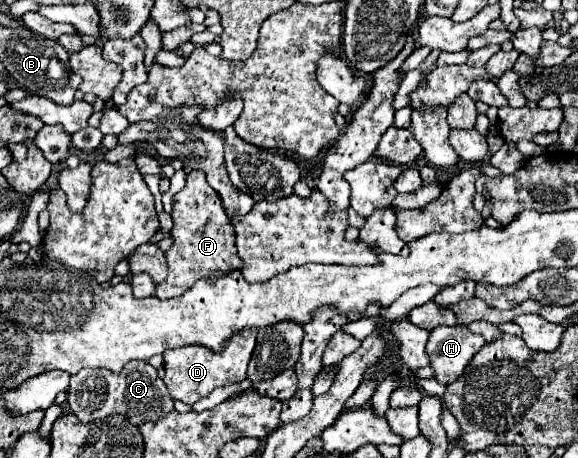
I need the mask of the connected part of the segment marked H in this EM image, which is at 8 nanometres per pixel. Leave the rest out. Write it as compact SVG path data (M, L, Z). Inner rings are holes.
M464 325L436 327L428 339L428 355L436 373L434 377L444 385L454 383L484 345L484 337L472 333Z

